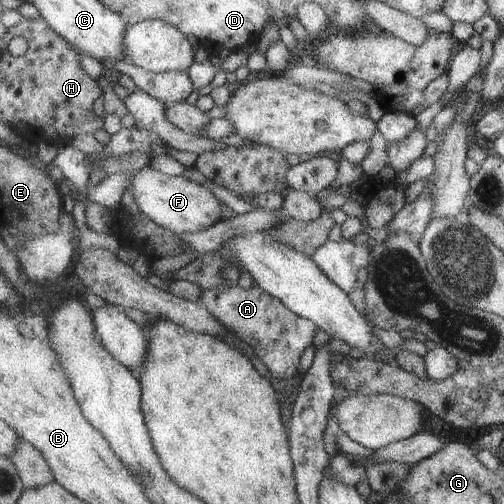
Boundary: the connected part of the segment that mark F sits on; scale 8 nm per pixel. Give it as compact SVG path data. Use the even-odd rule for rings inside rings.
M151 166L133 171L131 184L126 190L131 190L139 208L159 226L175 234L196 233L217 224L223 218L225 204L209 190L185 176L169 176Z

